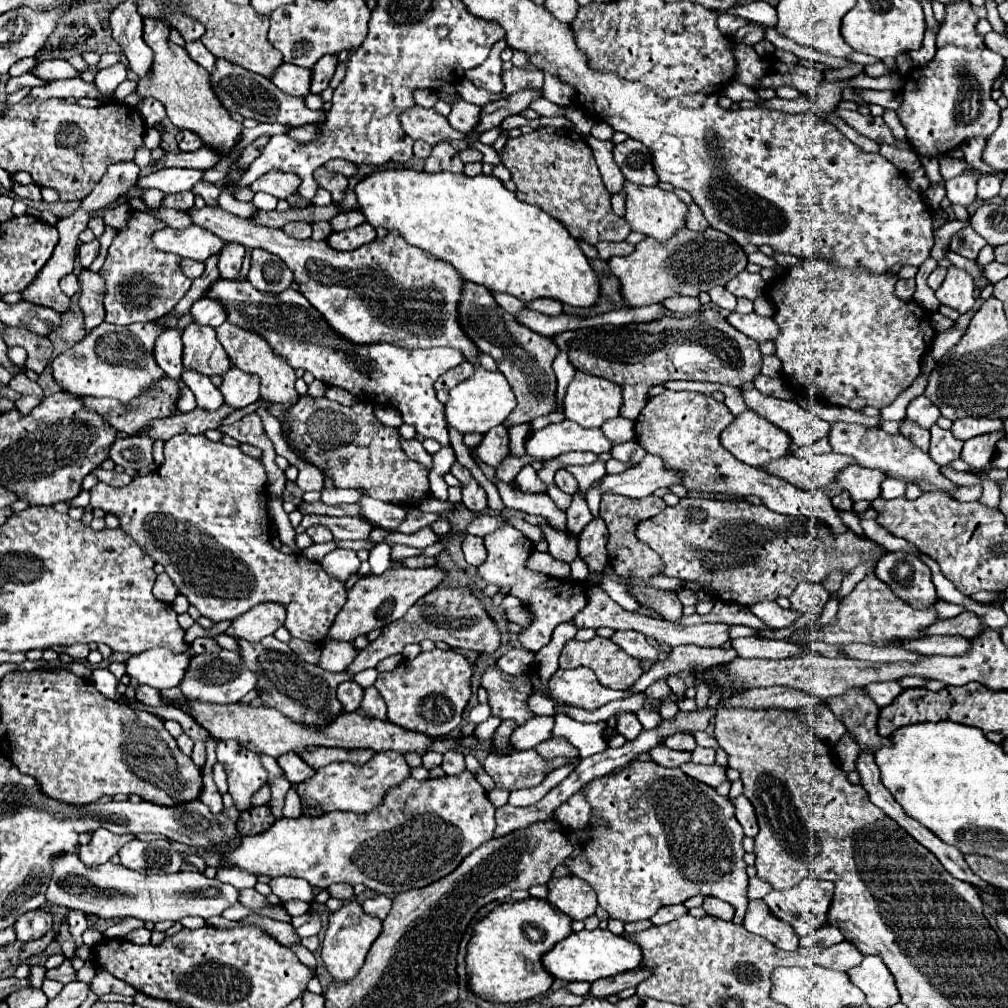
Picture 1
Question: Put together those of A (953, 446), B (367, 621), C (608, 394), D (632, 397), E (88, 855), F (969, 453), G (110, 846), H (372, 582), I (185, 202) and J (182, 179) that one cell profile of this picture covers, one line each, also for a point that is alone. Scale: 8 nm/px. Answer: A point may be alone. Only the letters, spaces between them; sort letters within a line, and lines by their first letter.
A
B H
C
D
E G
F
I
J

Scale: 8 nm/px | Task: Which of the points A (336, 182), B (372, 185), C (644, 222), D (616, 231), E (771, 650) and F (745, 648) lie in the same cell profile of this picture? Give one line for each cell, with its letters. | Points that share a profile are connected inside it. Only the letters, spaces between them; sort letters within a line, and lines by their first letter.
A
B
C
D
E F

